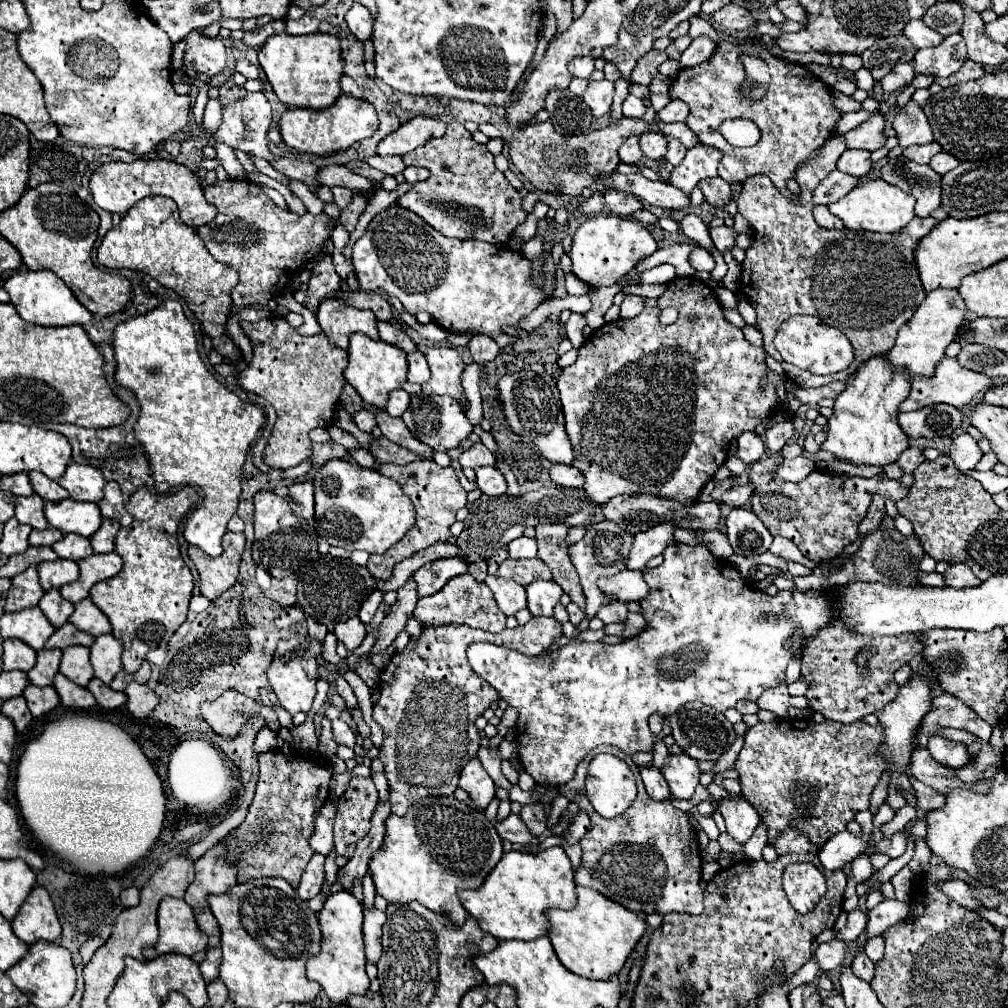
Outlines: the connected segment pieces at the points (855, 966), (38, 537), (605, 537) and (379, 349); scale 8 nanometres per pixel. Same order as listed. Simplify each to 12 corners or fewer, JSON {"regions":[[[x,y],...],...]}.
{"regions":[[[864,952],[854,956],[850,968],[858,978],[870,982],[874,962]],[[56,528],[32,530],[32,546],[52,546],[64,534]],[[610,520],[594,522],[568,548],[594,618],[608,596],[596,580],[624,570],[632,536]],[[362,332],[350,336],[344,378],[384,408],[406,382],[406,352]]]}

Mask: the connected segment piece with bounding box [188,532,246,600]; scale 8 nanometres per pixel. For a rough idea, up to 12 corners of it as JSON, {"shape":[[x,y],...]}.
{"shape":[[226,532],[224,552],[210,558],[188,546],[200,592],[216,600],[238,578],[244,534]]}

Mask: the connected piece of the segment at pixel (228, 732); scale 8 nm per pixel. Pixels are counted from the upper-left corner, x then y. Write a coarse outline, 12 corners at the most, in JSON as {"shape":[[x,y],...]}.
{"shape":[[226,690],[204,702],[202,718],[220,736],[238,736],[254,716],[280,730],[270,706]]}

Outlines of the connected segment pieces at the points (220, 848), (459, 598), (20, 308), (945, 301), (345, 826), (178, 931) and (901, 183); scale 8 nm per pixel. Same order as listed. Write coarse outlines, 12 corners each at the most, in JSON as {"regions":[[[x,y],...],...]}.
{"regions":[[[226,842],[196,862],[196,878],[184,900],[204,908],[208,894],[234,884],[236,864],[228,864]],[[470,574],[420,598],[424,628],[506,628],[492,590]],[[50,270],[4,282],[22,320],[70,326],[94,320]],[[956,288],[932,290],[886,358],[932,374],[966,316]],[[372,778],[350,780],[336,804],[334,848],[352,856],[378,804]],[[162,898],[154,956],[208,948],[192,908]],[[890,158],[880,178],[916,196],[916,216],[940,206],[940,174]]]}

